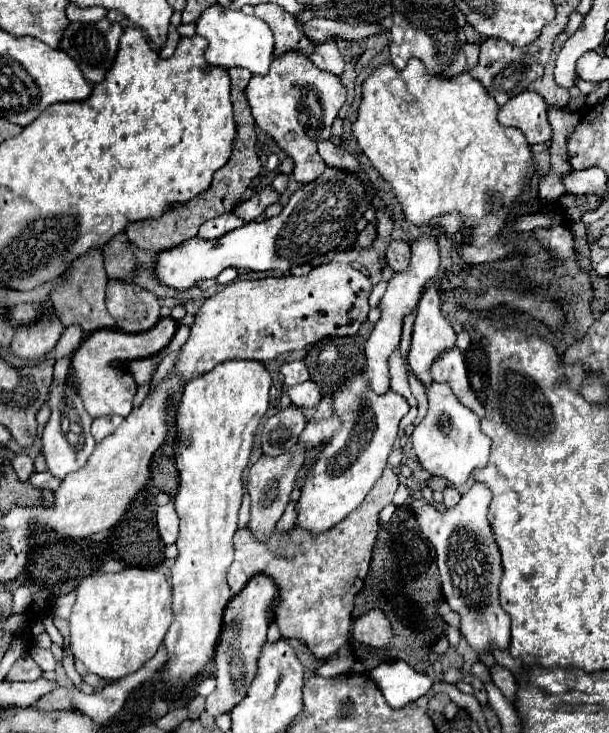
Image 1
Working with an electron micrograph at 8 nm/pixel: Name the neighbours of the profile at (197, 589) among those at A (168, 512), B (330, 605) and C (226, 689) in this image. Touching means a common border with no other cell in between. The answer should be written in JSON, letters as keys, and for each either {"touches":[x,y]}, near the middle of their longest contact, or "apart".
{"A":{"touches":[178,520]},"B":{"touches":[230,564]},"C":{"touches":[221,628]}}

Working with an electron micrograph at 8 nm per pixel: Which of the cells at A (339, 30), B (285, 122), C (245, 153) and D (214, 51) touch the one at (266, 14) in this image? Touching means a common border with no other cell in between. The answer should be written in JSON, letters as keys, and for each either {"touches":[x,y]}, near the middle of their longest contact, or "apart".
{"A":{"touches":[303,34]},"B":{"touches":[290,49]},"C":"apart","D":{"touches":[269,29]}}

